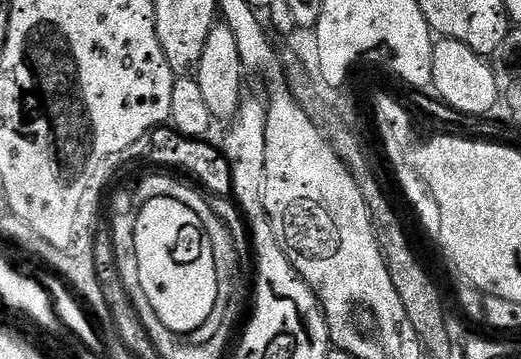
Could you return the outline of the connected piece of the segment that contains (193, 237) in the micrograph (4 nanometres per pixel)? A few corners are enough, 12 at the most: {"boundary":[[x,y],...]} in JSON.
{"boundary":[[137,212],[135,251],[159,320],[196,333],[217,293],[199,214]]}

